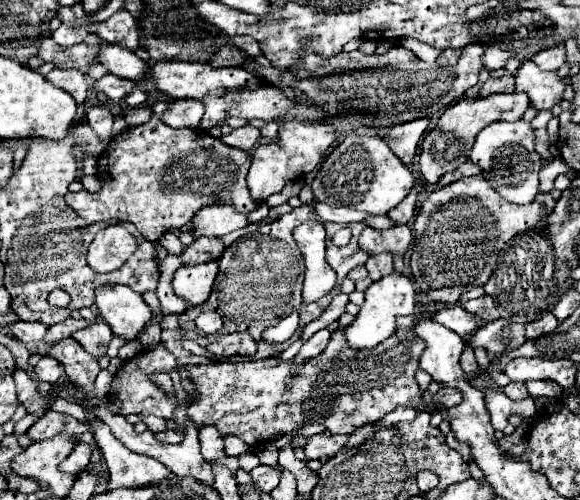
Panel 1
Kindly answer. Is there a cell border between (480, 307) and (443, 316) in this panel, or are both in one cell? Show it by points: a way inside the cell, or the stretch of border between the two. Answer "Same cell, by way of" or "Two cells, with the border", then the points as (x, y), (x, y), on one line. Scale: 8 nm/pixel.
Two cells, with the border (462, 304), (463, 308), (465, 308), (467, 312), (474, 314), (480, 321)

